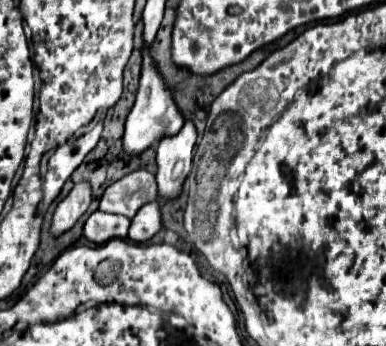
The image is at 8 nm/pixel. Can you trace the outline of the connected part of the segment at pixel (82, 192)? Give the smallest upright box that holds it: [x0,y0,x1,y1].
[52,180,92,236]

